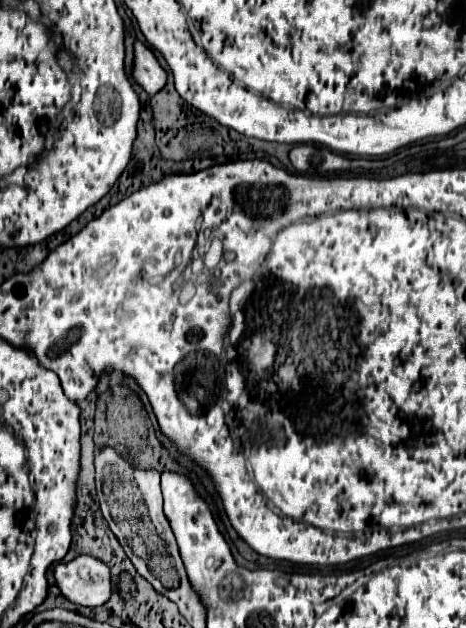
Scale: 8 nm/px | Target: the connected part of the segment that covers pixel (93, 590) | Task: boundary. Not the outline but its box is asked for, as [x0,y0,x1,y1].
[53,555,109,607]

